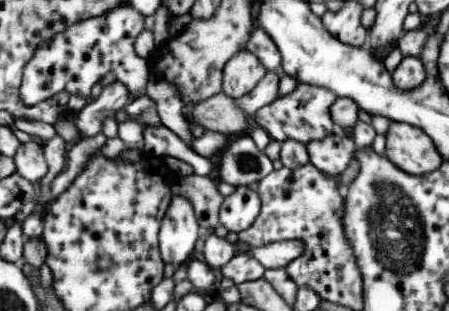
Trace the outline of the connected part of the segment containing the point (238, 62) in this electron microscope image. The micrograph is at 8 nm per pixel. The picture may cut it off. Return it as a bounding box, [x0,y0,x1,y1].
[224,48,270,99]

